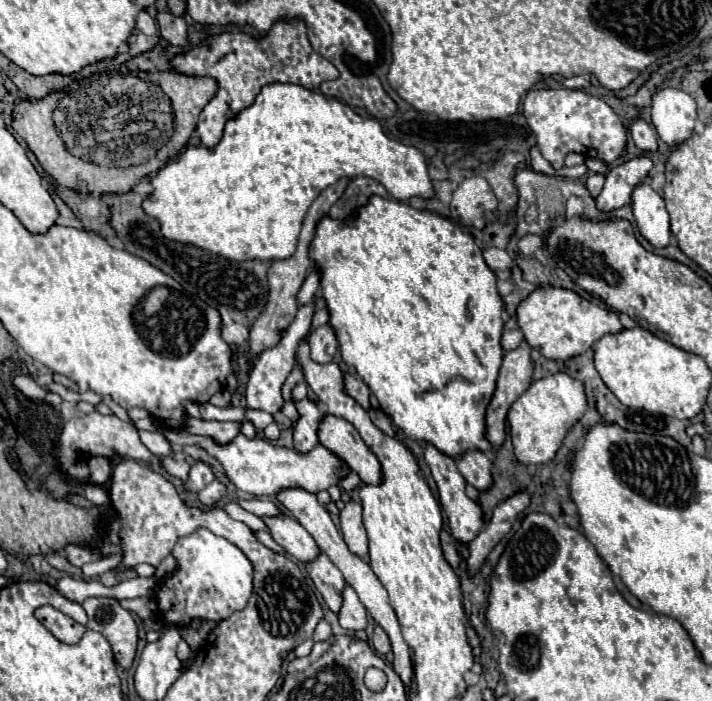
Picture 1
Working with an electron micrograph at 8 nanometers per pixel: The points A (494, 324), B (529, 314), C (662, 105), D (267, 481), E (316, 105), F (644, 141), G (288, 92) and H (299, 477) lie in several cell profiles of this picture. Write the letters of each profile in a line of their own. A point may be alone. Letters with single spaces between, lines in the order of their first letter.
A
B
C
D H
E G
F

